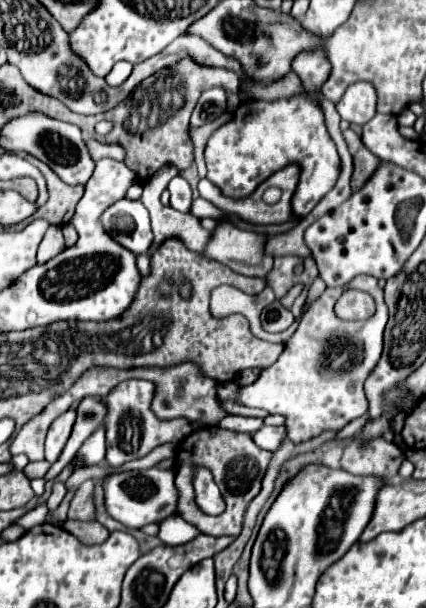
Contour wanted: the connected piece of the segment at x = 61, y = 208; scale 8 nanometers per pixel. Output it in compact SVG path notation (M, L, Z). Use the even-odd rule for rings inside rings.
M26 155L26 159L32 165L36 165L42 171L42 175L46 177L50 199L42 207L42 217L46 217L52 225L65 225L70 221L70 217L73 217L76 205L82 198L85 187L83 185L66 185L64 181L60 181L58 175L48 175L48 167L42 161L32 159L30 155Z

